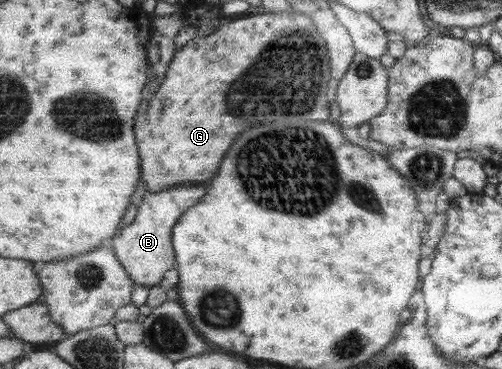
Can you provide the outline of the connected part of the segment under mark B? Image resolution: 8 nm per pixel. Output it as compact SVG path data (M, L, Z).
M209 183L183 184L162 192L146 192L135 221L116 235L111 246L114 247L119 261L126 267L132 281L148 288L160 285L167 271L177 267L174 250L174 227L181 215L205 197Z

